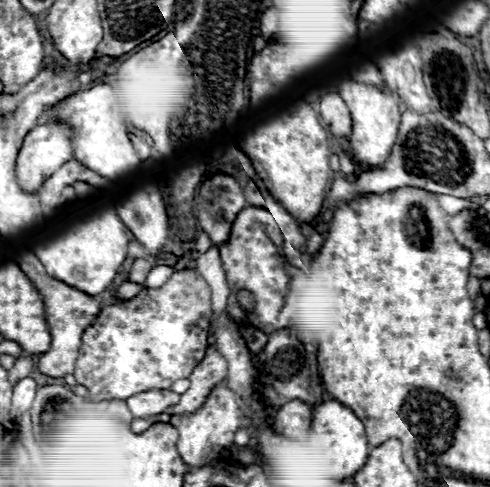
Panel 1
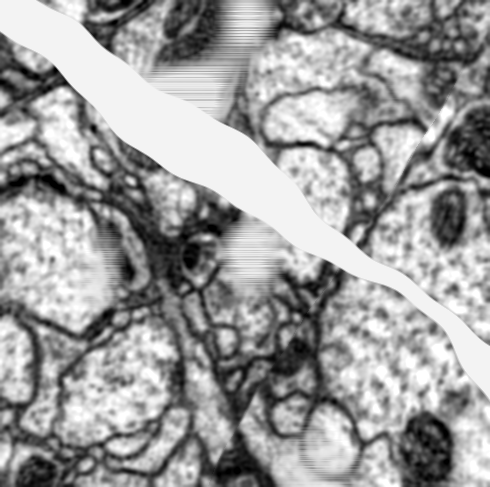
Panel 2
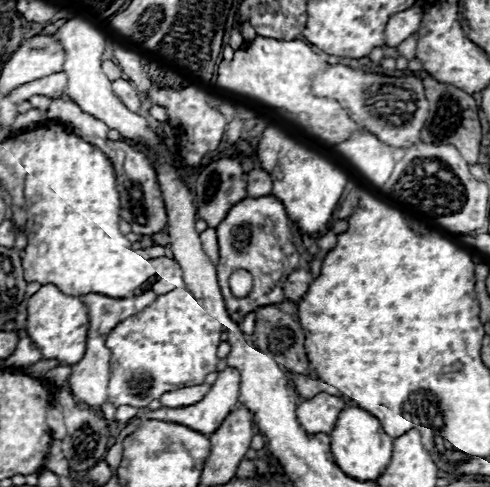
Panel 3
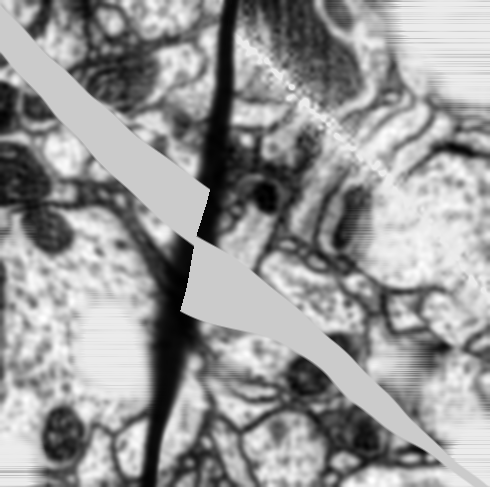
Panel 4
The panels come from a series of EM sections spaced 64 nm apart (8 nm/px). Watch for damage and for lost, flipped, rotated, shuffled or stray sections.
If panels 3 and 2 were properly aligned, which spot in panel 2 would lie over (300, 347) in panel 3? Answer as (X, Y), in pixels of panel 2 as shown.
(311, 361)

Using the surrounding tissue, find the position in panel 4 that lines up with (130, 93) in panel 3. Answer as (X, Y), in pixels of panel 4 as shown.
(371, 117)

